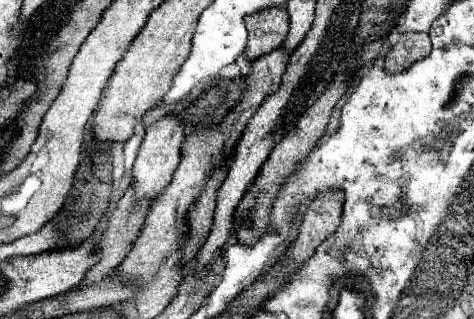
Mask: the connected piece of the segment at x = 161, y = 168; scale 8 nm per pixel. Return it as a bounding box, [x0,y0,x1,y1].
[134,115,184,197]

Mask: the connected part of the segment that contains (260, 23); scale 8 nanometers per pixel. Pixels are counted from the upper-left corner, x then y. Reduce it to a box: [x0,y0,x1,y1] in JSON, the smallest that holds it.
[244,7,290,61]

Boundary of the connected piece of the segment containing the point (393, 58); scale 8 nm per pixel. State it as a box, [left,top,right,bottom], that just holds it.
[384,33,430,73]

